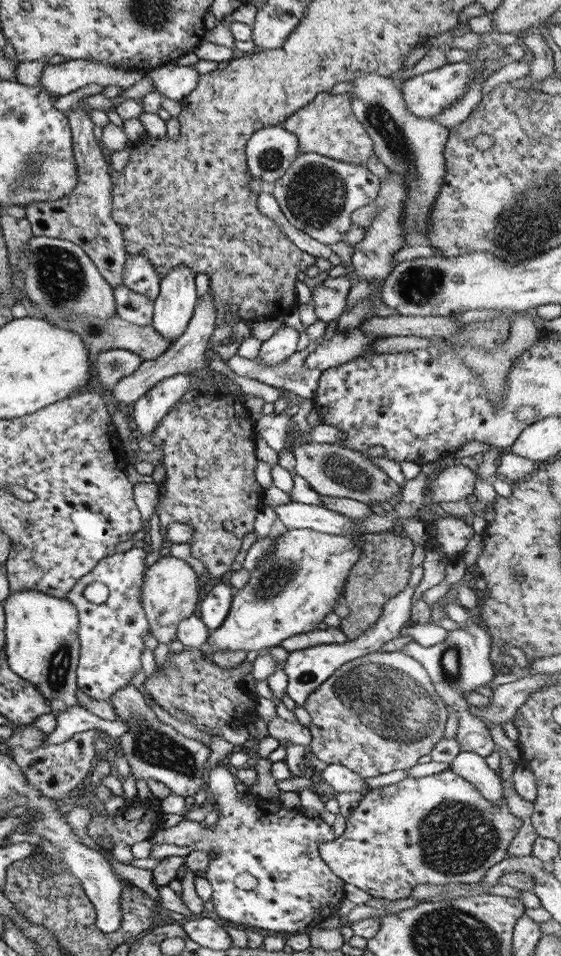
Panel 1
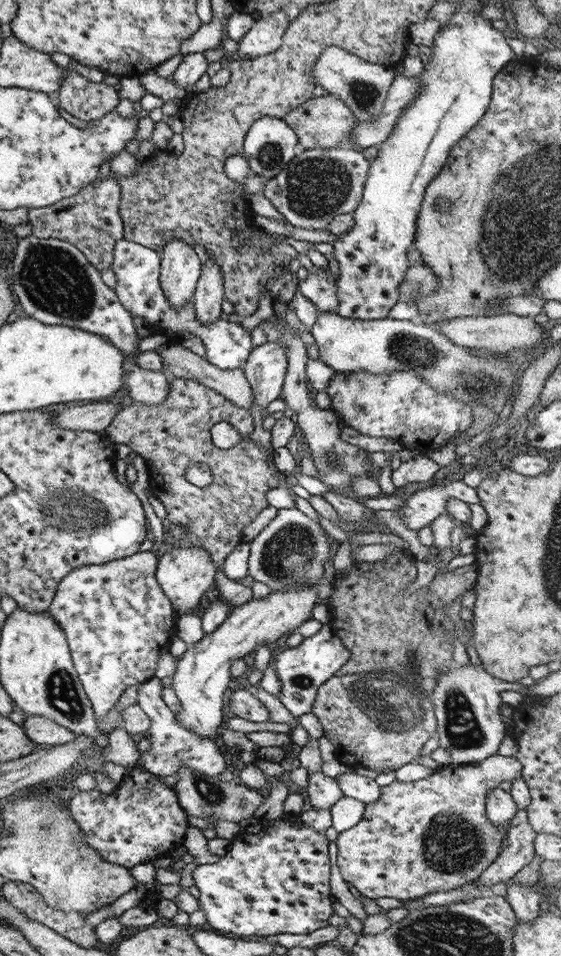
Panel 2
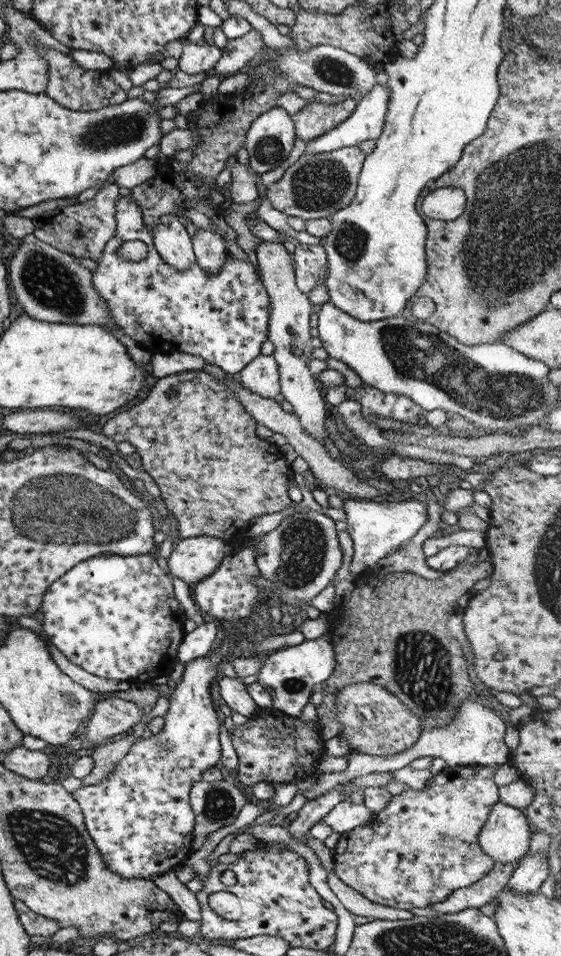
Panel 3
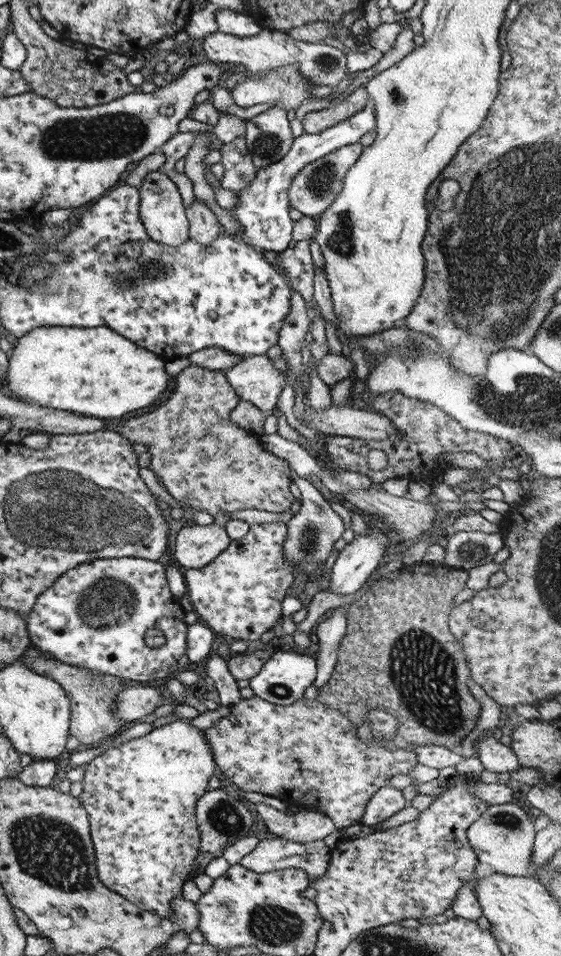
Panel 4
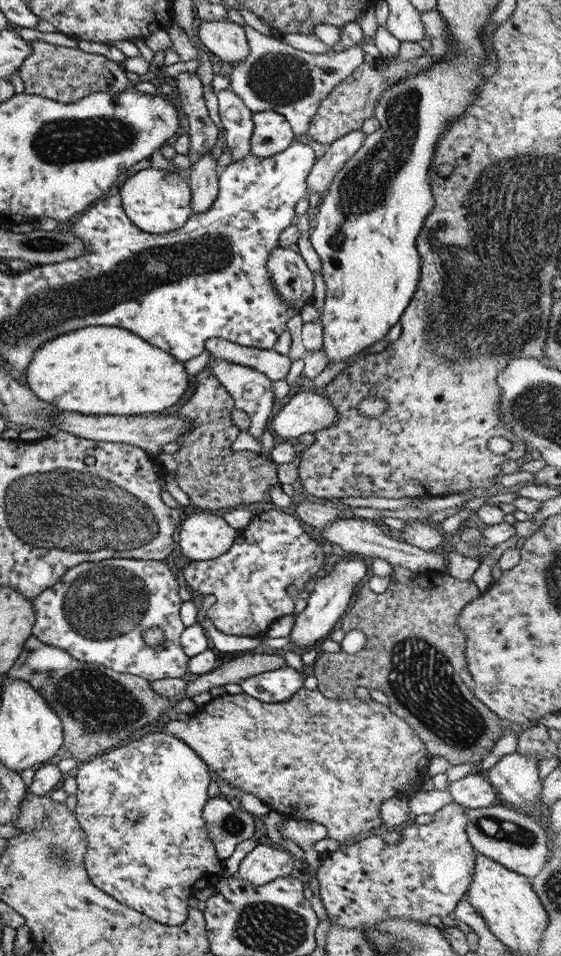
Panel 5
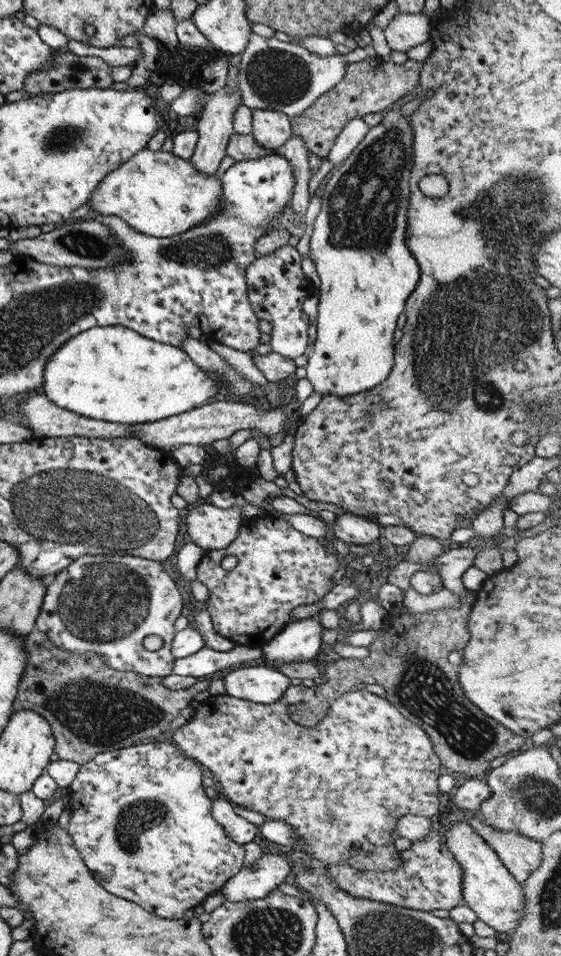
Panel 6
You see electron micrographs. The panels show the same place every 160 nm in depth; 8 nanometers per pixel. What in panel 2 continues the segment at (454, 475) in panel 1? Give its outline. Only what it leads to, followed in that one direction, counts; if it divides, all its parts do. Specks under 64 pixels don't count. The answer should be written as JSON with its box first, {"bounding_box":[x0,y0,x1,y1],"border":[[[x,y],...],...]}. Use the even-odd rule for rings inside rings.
{"bounding_box":[396,480,479,532],"border":[[[463,480],[440,481],[436,485],[416,491],[404,498],[404,505],[396,511],[411,530],[417,532],[423,526],[435,520],[437,515],[445,513],[446,502],[456,498],[461,502],[479,503],[476,489],[471,488]]]}

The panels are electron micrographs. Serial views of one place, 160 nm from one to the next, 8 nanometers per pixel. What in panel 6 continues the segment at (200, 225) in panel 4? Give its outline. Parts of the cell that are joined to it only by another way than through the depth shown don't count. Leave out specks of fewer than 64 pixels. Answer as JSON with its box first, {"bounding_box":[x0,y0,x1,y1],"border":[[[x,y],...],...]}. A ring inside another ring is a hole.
{"bounding_box":[188,82,241,174],"border":[[[233,82],[222,86],[211,94],[207,94],[203,111],[201,111],[197,120],[198,139],[193,154],[188,158],[195,170],[199,170],[201,174],[215,174],[217,172],[217,166],[219,166],[221,158],[226,155],[226,144],[229,135],[233,133],[232,114],[239,103],[241,103],[240,94]]]}

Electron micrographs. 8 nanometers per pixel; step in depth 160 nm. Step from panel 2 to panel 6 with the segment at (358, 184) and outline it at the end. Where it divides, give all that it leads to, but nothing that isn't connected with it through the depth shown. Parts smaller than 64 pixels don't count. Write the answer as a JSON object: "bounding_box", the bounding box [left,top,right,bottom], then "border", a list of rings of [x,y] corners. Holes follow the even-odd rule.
{"bounding_box":[326,118,369,165],"border":[[[354,118],[346,122],[341,132],[335,137],[334,143],[326,156],[327,160],[332,165],[343,162],[361,142],[369,129],[369,126],[360,118]]]}

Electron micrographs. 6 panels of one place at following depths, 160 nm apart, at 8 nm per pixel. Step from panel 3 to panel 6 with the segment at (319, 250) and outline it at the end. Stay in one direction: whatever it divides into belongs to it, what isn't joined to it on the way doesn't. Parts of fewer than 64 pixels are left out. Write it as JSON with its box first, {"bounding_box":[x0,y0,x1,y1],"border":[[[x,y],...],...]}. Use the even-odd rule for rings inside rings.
{"bounding_box":[245,244,313,360],"border":[[[285,244],[265,256],[257,256],[245,270],[247,302],[259,320],[271,323],[271,350],[294,360],[303,354],[307,346],[307,314],[301,313],[301,305],[313,293],[312,284],[305,278],[300,268],[300,255],[293,244]]]}

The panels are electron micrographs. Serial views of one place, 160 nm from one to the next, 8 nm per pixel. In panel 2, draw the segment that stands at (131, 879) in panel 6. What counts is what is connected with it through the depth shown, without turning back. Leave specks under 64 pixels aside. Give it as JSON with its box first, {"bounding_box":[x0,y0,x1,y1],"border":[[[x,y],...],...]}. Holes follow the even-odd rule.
{"bounding_box":[69,585,317,869],"border":[[[317,585],[272,590],[263,598],[252,598],[230,607],[225,620],[213,632],[204,634],[196,643],[189,645],[176,661],[170,684],[180,705],[174,720],[181,728],[203,740],[215,740],[219,725],[223,722],[223,693],[225,688],[234,684],[230,676],[231,663],[249,654],[259,644],[275,642],[283,634],[295,633],[302,622],[311,619],[311,608],[316,605]],[[139,766],[127,768],[127,772],[121,778],[112,794],[99,793],[97,789],[92,791],[78,791],[71,798],[69,813],[77,823],[81,835],[85,837],[87,845],[99,853],[99,856],[107,861],[130,869],[135,864],[152,862],[157,856],[170,852],[181,846],[181,838],[187,830],[186,812],[179,806],[174,788],[167,787],[161,782],[161,777],[151,775]]]}

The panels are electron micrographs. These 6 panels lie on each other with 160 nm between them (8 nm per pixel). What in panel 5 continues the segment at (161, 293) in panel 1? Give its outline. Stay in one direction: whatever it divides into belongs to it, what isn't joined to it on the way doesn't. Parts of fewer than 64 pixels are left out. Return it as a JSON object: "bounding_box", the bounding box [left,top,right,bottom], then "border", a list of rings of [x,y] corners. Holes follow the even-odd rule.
{"bounding_box":[117,167,191,234],"border":[[[148,167],[134,172],[119,184],[117,188],[119,198],[121,199],[121,206],[128,220],[148,234],[164,234],[173,232],[182,228],[187,222],[187,218],[191,214],[188,202],[190,201],[190,190],[187,180],[183,179],[183,175],[177,173],[169,173],[161,169],[153,169]]]}

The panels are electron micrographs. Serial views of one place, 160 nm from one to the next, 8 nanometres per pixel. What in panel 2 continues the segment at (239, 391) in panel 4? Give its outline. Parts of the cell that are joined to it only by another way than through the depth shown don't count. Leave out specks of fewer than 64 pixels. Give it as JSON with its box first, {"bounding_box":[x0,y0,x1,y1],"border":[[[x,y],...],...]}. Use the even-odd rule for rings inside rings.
{"bounding_box":[241,341,287,455],"border":[[[267,341],[259,346],[253,347],[248,354],[245,364],[241,367],[241,371],[250,384],[252,392],[251,415],[253,417],[254,430],[248,434],[248,438],[251,438],[260,448],[264,448],[266,454],[273,455],[273,448],[270,439],[270,432],[268,430],[260,430],[262,419],[261,410],[275,398],[279,398],[282,391],[282,383],[284,380],[285,370],[287,367],[287,355],[286,348],[279,341]]]}

